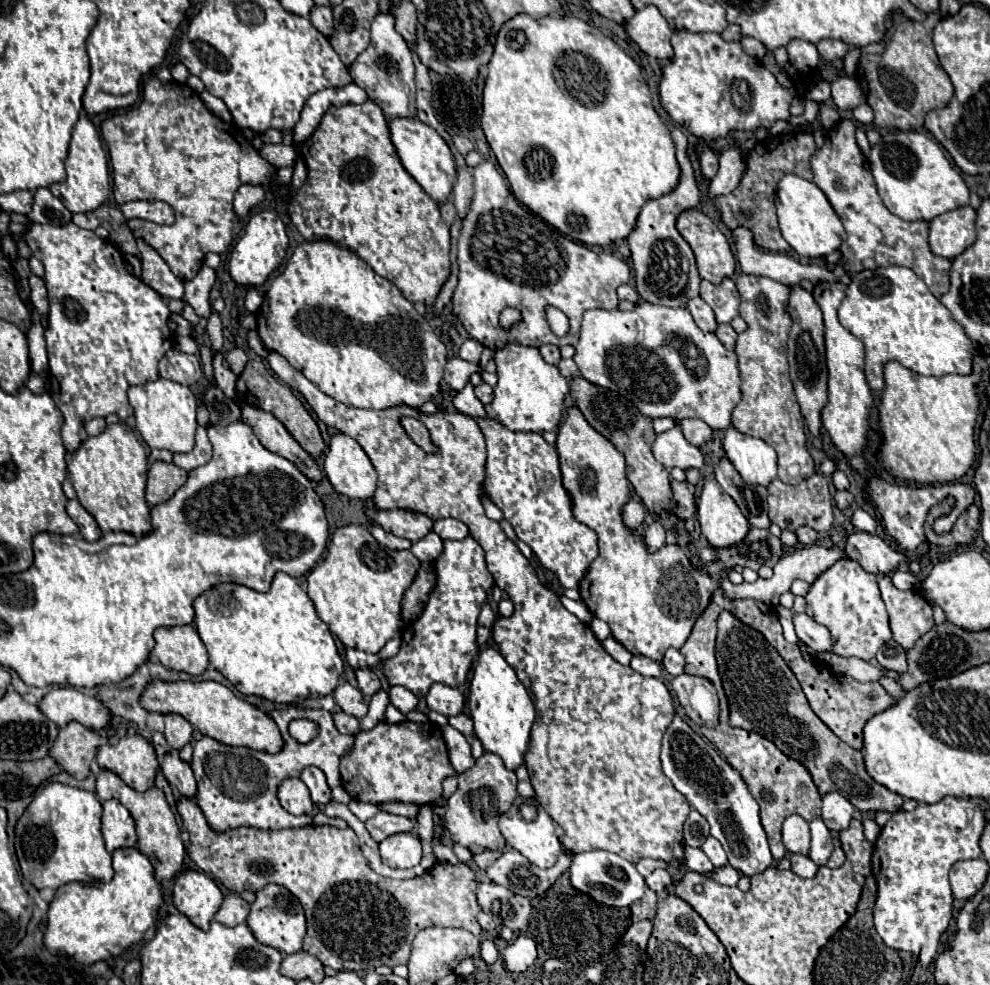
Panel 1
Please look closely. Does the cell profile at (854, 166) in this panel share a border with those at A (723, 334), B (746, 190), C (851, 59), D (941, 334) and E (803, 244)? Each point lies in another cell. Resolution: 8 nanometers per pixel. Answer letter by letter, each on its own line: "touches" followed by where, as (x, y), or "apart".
A: apart
B: touches (809, 164)
C: apart
D: touches (905, 267)
E: touches (834, 210)

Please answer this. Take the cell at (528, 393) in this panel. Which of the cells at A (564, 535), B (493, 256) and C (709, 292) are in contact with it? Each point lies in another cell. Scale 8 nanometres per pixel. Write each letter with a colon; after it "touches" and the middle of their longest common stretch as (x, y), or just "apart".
A: touches (511, 429)
B: touches (516, 343)
C: apart

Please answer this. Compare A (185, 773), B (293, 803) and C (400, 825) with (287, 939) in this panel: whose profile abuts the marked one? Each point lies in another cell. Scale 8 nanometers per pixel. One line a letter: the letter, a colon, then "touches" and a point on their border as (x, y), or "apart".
A: apart
B: apart
C: apart

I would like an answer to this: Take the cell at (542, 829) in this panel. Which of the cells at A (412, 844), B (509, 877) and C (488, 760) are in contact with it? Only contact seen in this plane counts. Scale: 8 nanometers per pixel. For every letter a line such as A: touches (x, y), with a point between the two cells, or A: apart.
A: apart
B: touches (534, 863)
C: touches (499, 820)

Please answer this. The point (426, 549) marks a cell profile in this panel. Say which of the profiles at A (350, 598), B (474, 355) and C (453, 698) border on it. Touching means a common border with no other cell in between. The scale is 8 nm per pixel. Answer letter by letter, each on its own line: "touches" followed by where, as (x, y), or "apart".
A: touches (415, 555)
B: apart
C: apart

